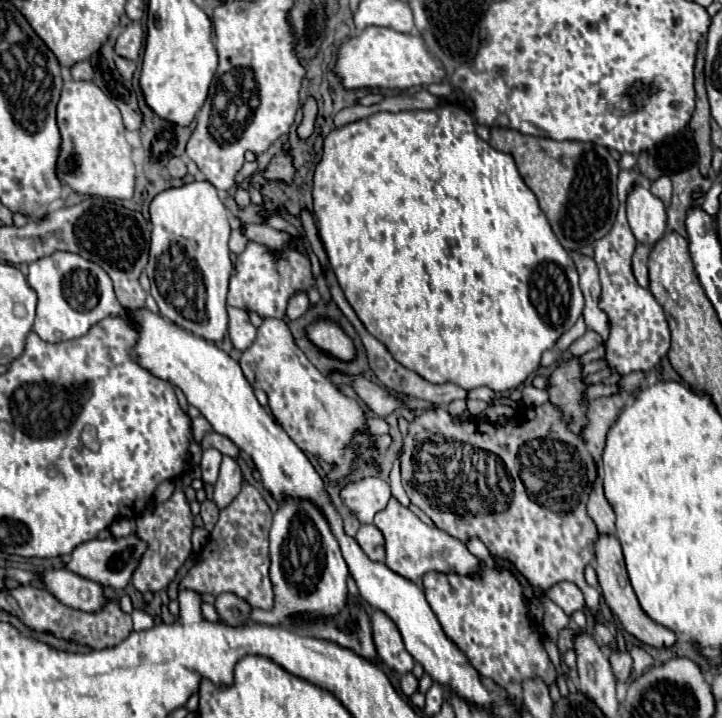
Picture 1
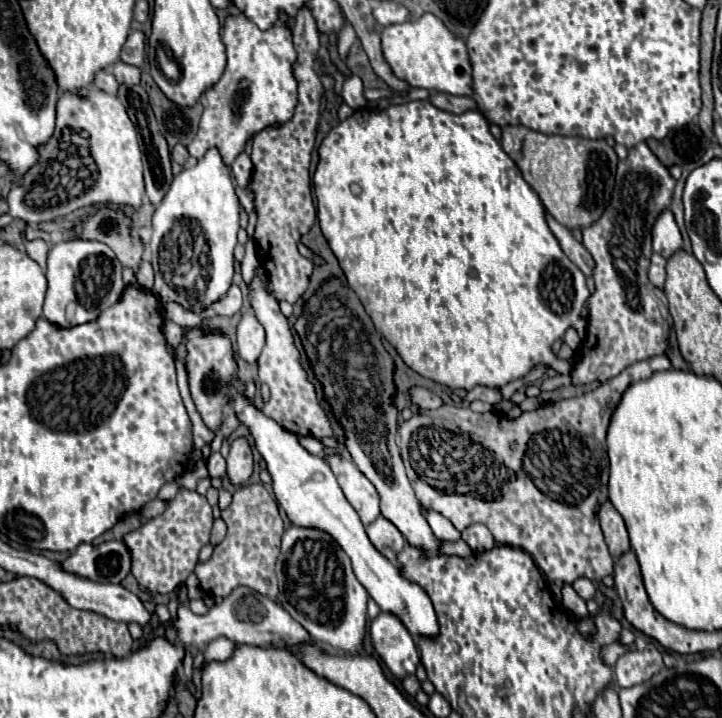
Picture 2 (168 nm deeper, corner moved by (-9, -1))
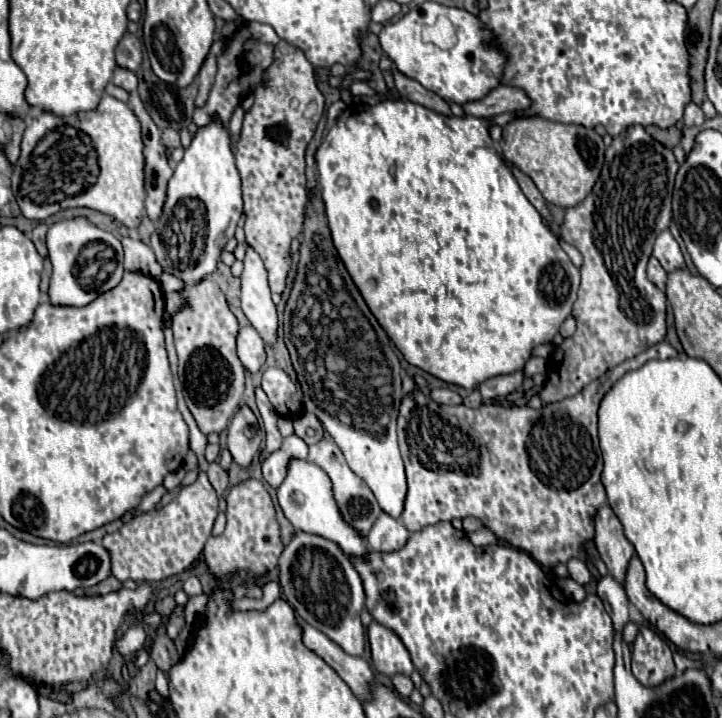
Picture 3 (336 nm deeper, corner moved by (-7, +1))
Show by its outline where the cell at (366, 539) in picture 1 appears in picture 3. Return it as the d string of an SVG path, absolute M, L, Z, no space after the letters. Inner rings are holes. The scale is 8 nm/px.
M381 512L381 516L373 524L371 532L367 534L369 548L377 550L377 552L399 550L399 548L405 546L407 538L409 538L409 530L399 520L391 518L385 512Z

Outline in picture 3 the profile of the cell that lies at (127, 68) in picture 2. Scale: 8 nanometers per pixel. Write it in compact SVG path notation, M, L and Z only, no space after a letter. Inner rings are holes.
M115 68L111 82L115 86L121 86L127 92L135 92L137 90L137 76L131 70L125 70L125 68Z

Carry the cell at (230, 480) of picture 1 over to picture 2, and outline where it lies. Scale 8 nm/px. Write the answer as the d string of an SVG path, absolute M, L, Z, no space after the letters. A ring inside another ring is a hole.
M237 438L231 442L231 450L227 456L227 476L233 486L241 486L253 474L253 454L251 446L245 438Z

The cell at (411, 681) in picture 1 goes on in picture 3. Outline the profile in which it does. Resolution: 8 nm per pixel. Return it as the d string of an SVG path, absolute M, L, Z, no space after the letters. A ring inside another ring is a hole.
M397 674L397 676L393 676L393 678L391 678L391 682L393 682L395 690L399 692L399 696L403 696L403 698L409 698L409 694L413 692L413 682L411 682L411 678L409 678L409 676Z

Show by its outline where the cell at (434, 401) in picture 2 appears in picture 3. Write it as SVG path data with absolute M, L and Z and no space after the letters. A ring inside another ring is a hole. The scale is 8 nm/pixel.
M437 388L429 396L439 404L461 404L463 402L457 392L451 392L451 390L445 390L445 388Z

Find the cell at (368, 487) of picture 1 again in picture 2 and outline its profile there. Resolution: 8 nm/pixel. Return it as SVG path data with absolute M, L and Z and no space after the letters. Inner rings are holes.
M339 454L329 456L327 464L337 476L337 482L343 488L345 498L355 508L361 522L369 526L375 518L379 518L379 496L373 484L367 480L367 476L351 460L345 460Z

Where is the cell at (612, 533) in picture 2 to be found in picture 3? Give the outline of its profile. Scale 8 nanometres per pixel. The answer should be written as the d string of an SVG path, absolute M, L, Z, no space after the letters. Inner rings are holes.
M603 504L597 510L597 514L595 514L595 536L593 536L593 542L595 542L597 550L599 550L601 560L607 566L609 574L619 584L623 584L625 572L627 572L631 556L635 554L635 548L625 538L619 518L613 514L613 510L607 504Z

